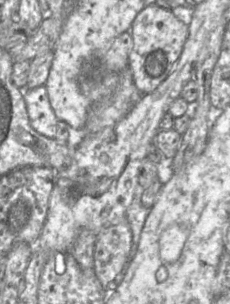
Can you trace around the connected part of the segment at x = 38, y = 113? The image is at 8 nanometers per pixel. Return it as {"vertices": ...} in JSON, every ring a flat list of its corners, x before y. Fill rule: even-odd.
{"vertices":[[45,85,23,90,30,125,41,135,55,138,58,119,51,107]]}

